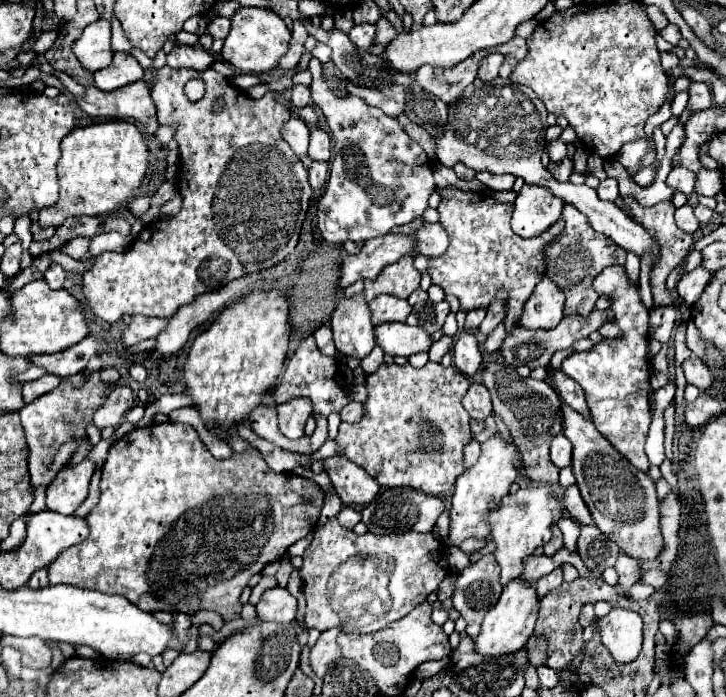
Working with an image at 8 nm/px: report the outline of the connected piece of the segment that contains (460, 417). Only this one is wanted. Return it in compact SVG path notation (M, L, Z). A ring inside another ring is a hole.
M427 362L423 368L405 366L385 366L367 376L367 392L369 398L365 406L365 418L357 424L339 426L337 444L343 448L343 456L357 466L363 466L375 480L379 480L381 488L413 488L425 494L443 494L455 486L459 474L465 472L463 466L463 446L471 442L473 434L469 430L469 414L463 408L461 400L469 390L469 378L459 372L455 366L441 366L437 362Z

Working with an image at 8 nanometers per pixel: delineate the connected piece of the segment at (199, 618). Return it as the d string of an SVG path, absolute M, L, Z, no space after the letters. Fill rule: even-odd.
M200 611L191 616L192 623L189 628L189 633L192 638L198 637L198 629L202 624L209 624L215 630L220 630L224 626L222 617L214 611Z

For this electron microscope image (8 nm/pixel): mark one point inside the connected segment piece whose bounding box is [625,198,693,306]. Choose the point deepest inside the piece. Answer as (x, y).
(658, 220)

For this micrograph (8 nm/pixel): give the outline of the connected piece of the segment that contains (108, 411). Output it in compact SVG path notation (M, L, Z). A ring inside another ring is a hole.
M119 386L111 392L111 396L103 402L103 406L95 408L93 420L97 428L107 428L107 426L119 426L123 422L123 416L127 410L135 406L133 390L129 386Z

